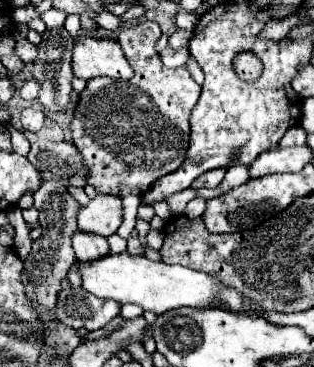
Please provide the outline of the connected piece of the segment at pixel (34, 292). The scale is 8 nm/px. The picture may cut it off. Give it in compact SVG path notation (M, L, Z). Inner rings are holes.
M45 181L39 191L33 195L35 197L35 207L39 209L39 223L43 227L43 235L33 241L33 249L29 257L25 259L25 269L23 269L23 285L27 297L33 301L33 305L41 303L49 307L49 319L55 319L53 307L57 293L61 291L61 281L67 277L69 267L75 263L75 253L71 247L71 235L77 231L77 213L81 205L77 199L67 191L67 187L61 181Z

